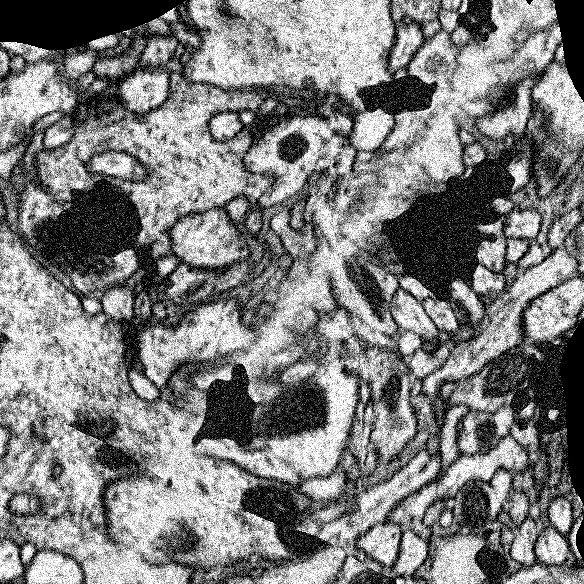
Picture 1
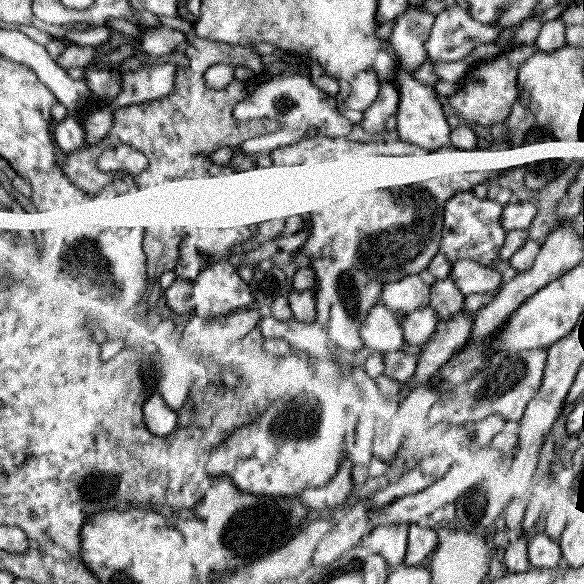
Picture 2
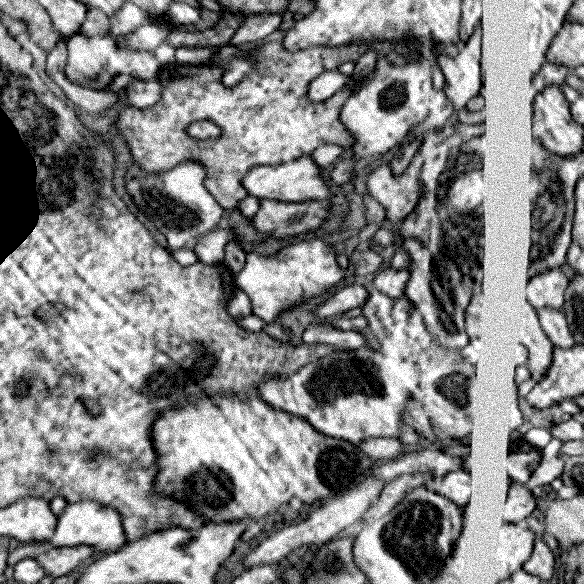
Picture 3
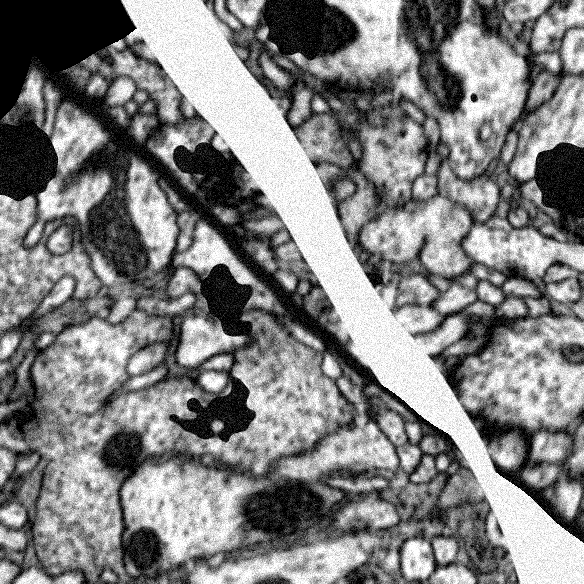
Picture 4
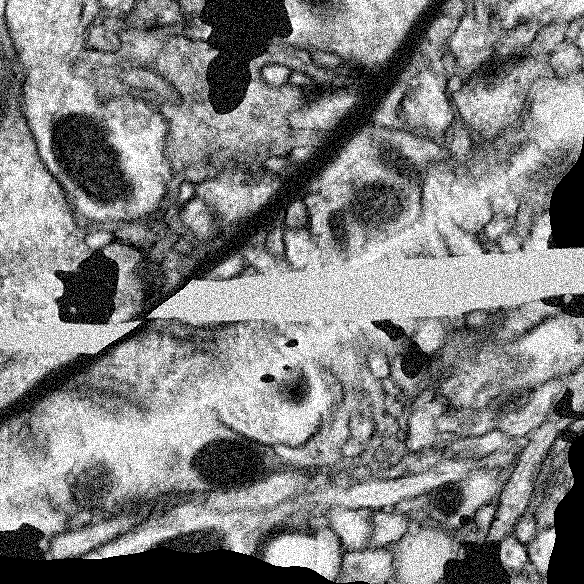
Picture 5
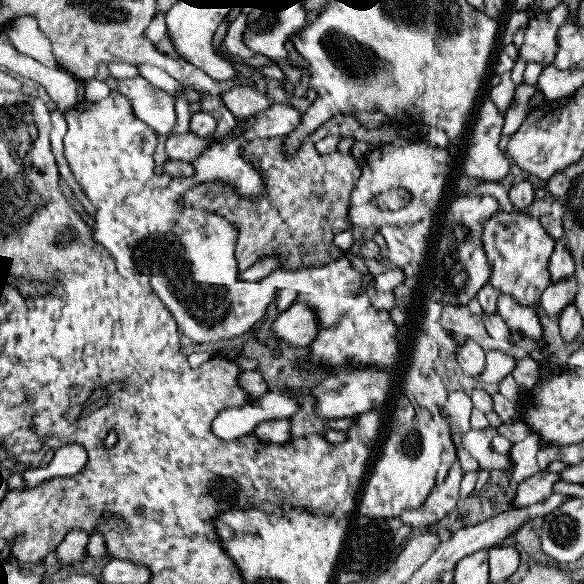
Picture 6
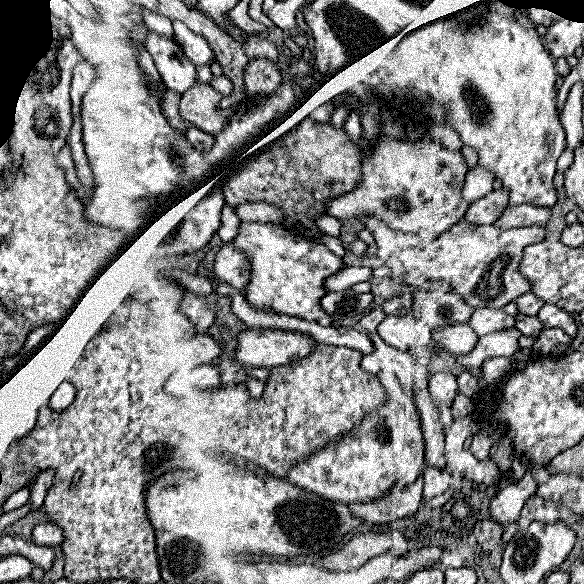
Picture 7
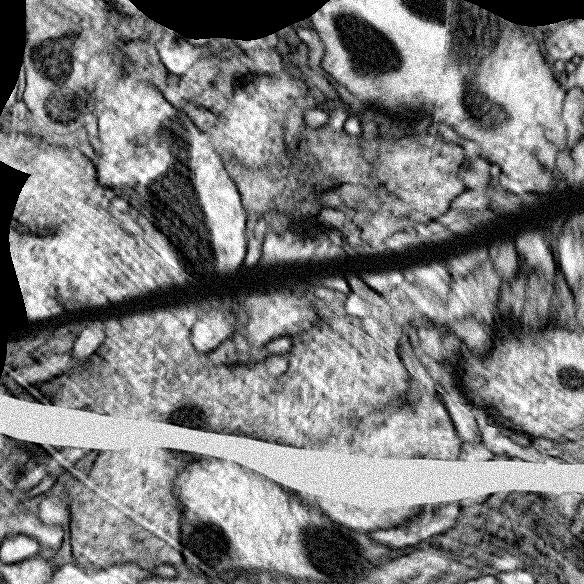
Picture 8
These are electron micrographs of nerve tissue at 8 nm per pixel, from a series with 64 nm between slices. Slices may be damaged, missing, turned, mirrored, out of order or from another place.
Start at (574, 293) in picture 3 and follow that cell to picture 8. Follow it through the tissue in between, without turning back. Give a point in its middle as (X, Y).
(505, 255)

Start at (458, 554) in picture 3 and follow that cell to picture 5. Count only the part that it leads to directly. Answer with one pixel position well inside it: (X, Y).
(365, 570)

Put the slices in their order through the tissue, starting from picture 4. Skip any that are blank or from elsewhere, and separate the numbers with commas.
4, 8, 7, 6, 5, 2, 1, 3

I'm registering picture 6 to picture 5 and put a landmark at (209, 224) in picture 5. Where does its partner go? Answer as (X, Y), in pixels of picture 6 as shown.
(316, 320)

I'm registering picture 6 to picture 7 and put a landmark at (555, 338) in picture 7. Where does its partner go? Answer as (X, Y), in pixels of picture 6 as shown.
(522, 338)

